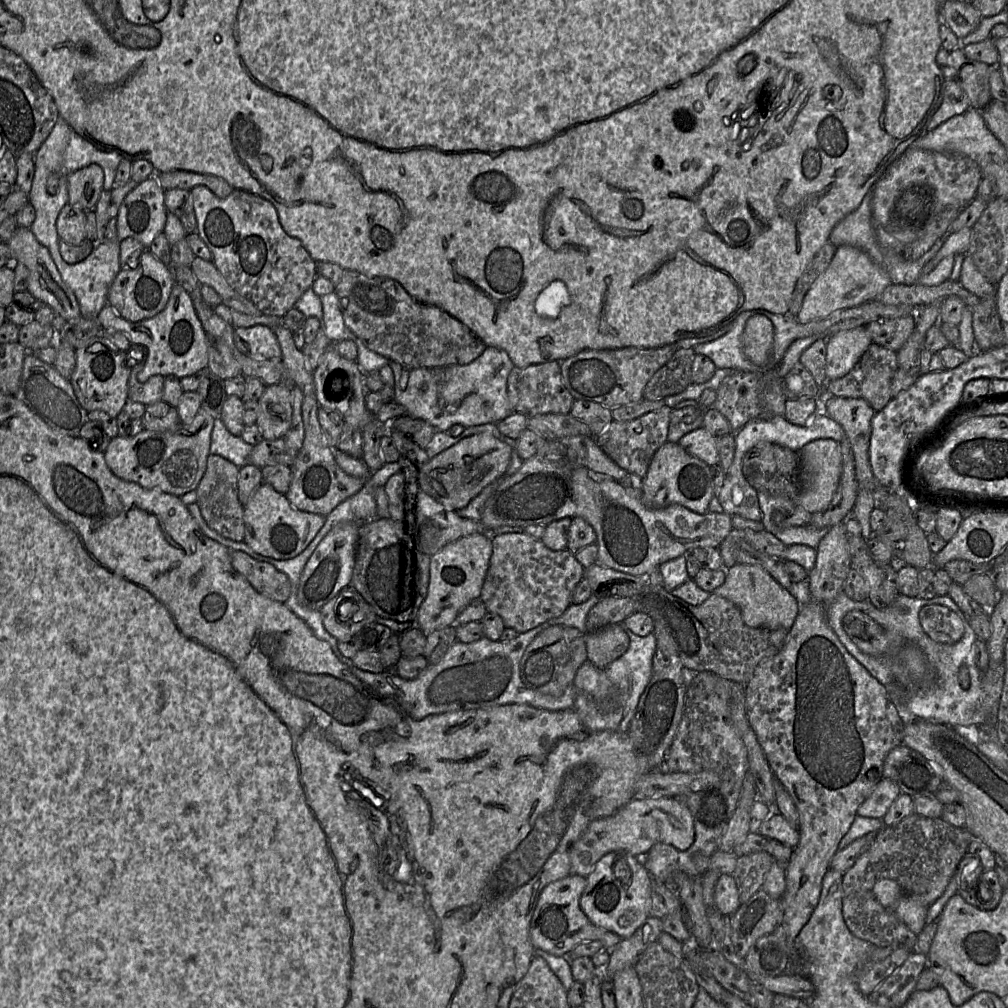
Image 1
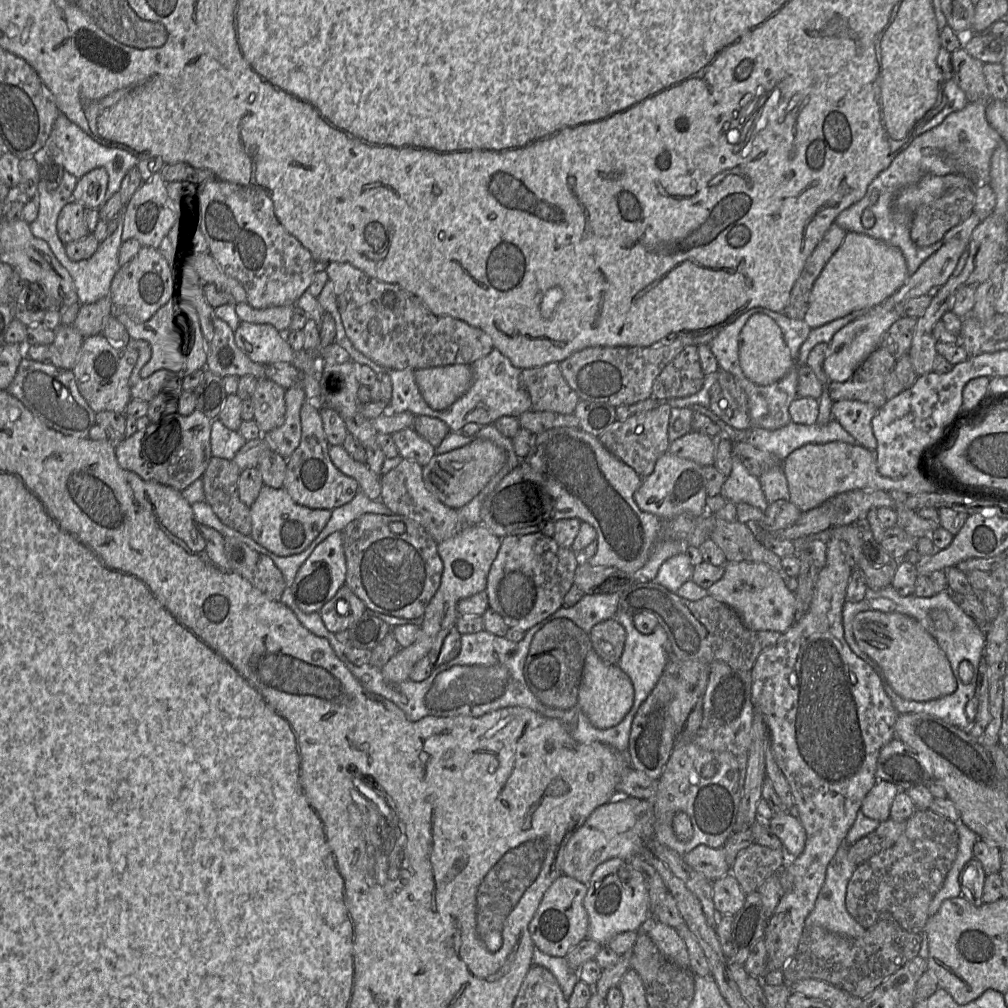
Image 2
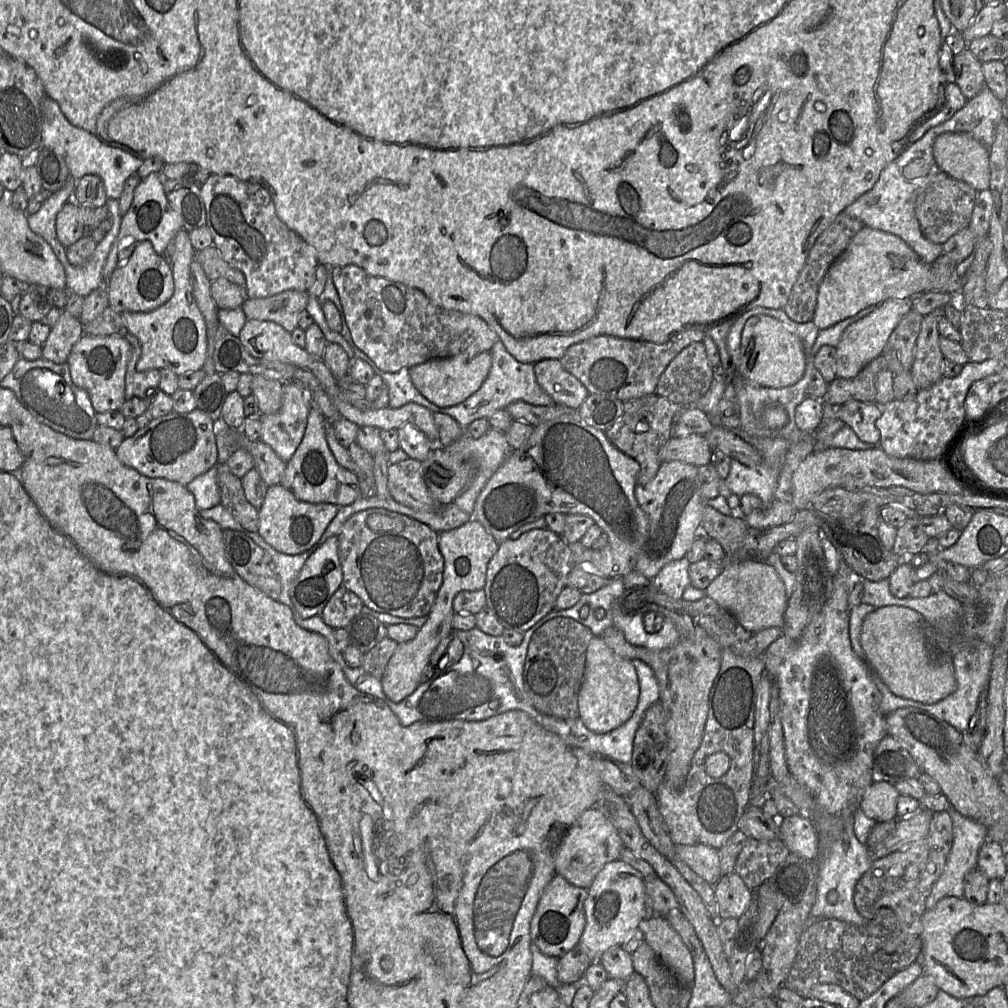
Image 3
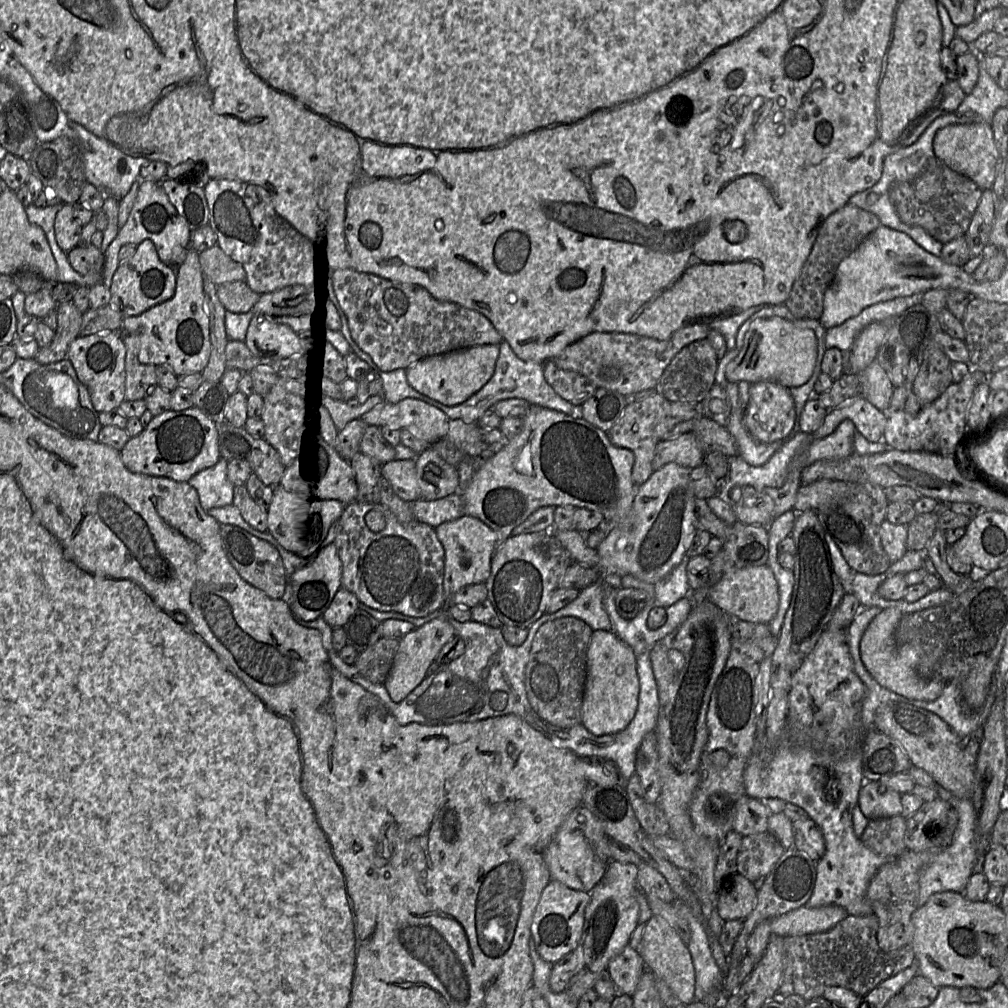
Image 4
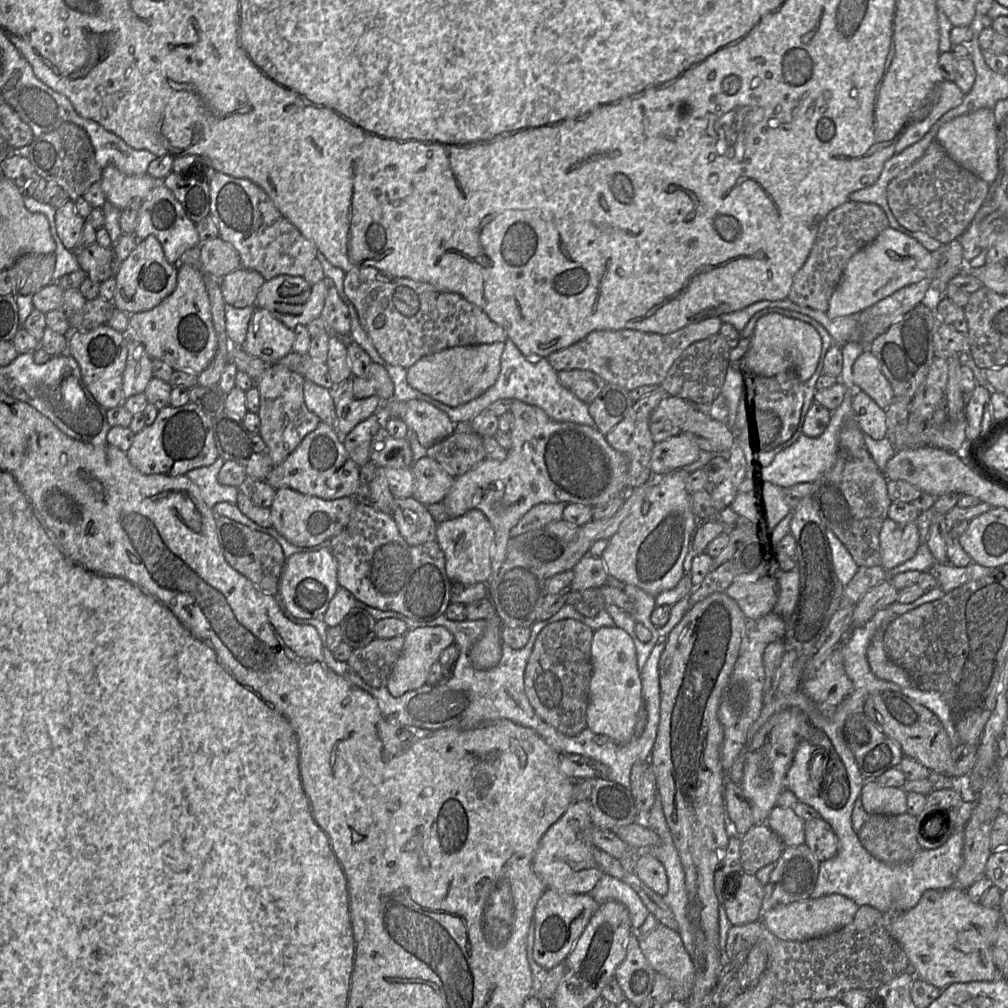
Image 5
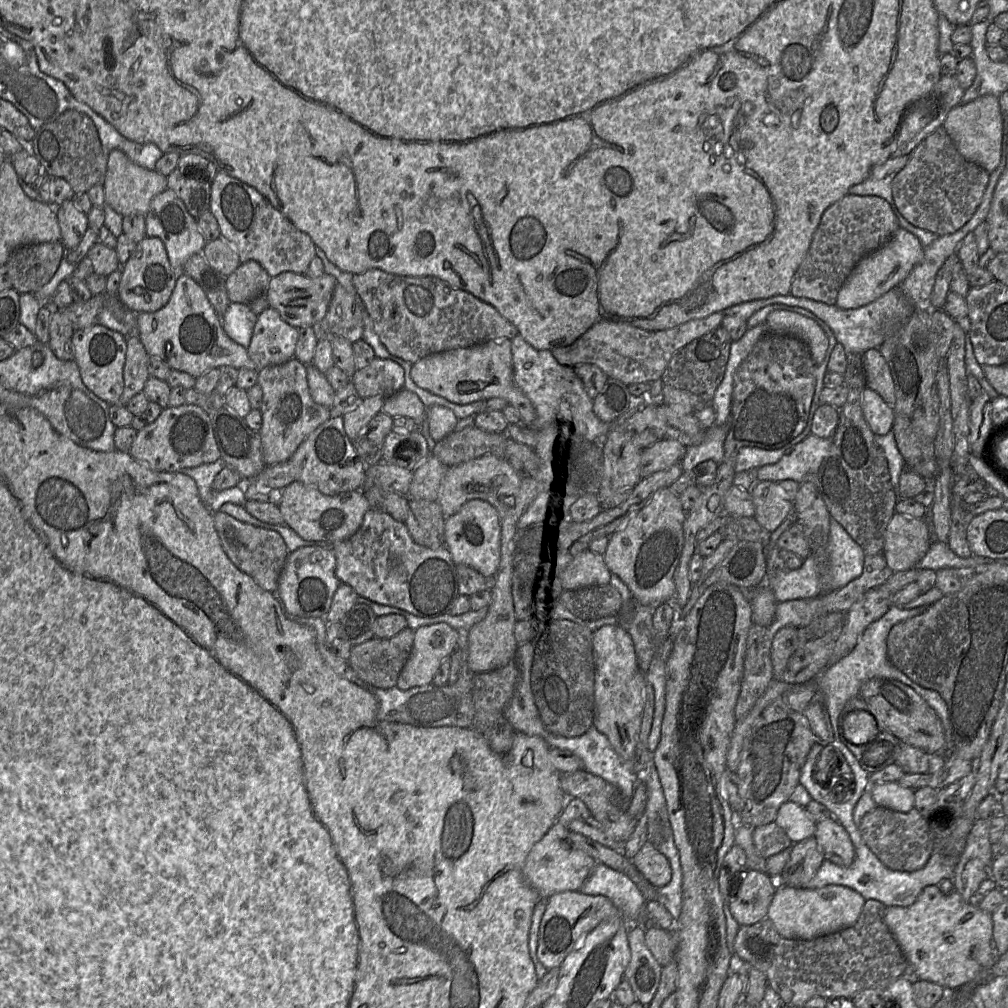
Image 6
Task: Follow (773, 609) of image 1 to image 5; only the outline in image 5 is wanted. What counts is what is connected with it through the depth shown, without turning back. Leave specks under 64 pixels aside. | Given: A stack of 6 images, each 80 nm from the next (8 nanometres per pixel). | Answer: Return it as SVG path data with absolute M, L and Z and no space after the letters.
M767 572L760 576L739 575L725 593L737 602L749 621L755 621L772 612L777 601L775 584Z

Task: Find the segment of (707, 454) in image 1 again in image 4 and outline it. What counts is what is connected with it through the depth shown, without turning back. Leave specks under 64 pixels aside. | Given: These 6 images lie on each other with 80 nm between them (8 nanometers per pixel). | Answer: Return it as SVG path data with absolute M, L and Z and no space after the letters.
M688 432L673 439L659 441L655 448L652 468L656 471L671 462L695 468L703 464L705 455L695 434Z

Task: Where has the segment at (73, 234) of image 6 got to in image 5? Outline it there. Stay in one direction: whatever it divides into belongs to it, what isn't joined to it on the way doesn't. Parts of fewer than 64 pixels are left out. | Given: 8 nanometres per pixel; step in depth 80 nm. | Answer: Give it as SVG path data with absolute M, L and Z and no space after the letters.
M68 200L56 210L56 233L67 250L73 250L80 239L85 219L75 209L75 202Z

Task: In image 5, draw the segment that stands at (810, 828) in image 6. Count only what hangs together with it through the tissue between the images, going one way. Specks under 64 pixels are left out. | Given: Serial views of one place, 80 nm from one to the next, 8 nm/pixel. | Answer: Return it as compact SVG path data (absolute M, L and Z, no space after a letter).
M775 806L766 820L766 824L785 847L798 846L805 842L804 823L791 807L782 806Z

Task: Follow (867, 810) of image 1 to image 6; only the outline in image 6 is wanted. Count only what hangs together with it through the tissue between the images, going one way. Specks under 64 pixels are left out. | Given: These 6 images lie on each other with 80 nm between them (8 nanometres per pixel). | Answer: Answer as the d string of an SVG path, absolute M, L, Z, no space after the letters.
M898 782L871 784L869 790L879 807L905 813L914 808L915 794L913 789L904 788Z

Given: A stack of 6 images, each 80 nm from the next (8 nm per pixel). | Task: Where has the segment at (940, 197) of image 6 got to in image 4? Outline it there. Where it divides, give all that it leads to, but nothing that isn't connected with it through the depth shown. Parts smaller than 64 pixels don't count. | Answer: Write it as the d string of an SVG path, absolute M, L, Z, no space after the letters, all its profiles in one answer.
M937 160L913 180L895 183L890 190L890 200L902 222L920 226L946 244L966 233L983 191L970 178Z

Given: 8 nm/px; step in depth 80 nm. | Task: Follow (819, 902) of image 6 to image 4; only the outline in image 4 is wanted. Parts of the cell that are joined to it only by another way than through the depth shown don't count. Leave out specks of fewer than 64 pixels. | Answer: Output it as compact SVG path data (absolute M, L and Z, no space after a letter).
M838 905L817 908L802 906L770 920L772 935L801 936L826 932L847 918L847 911Z

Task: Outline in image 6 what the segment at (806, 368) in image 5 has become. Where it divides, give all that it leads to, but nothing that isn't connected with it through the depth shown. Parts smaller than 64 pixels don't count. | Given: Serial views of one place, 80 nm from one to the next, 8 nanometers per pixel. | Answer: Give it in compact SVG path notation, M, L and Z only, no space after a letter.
M776 310L765 321L768 334L793 335L809 347L812 359L819 366L828 348L828 337L813 320L786 310Z

